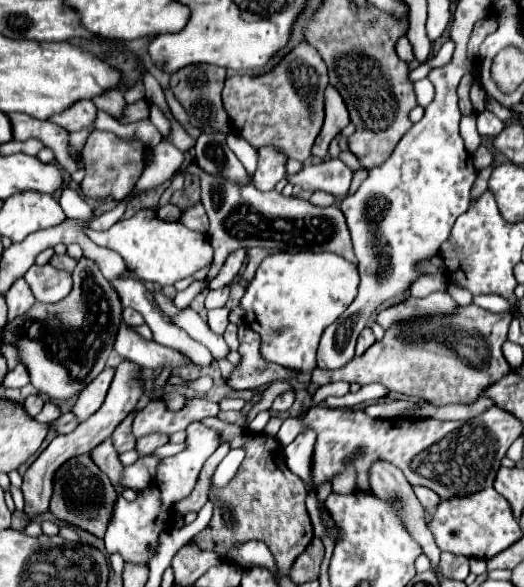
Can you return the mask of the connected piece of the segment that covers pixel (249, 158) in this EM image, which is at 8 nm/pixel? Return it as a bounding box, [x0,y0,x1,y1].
[226,131,257,175]

